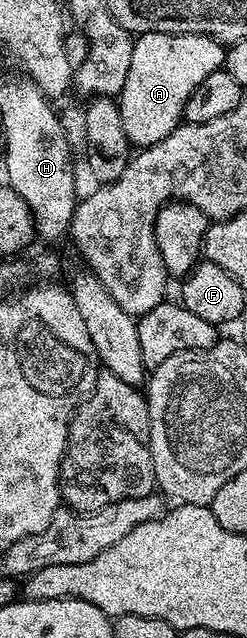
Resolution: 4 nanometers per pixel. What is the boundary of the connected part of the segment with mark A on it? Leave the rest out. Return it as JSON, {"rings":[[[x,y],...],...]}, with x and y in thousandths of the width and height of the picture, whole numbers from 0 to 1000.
{"rings":[[[587,49],[543,63],[543,78],[530,85],[530,105],[514,114],[510,130],[498,132],[482,147],[482,163],[490,166],[490,179],[498,180],[498,205],[514,205],[526,223],[555,230],[599,230],[644,224],[660,218],[676,218],[676,212],[692,212],[692,205],[709,205],[717,197],[737,194],[749,169],[757,168],[757,155],[773,155],[773,149],[789,143],[789,136],[806,130],[822,130],[822,124],[838,124],[838,118],[854,118],[854,111],[899,107],[911,99],[915,72],[883,64],[874,58],[850,58],[842,52],[789,52],[777,49],[733,49],[749,52],[619,52],[623,49]]]}

